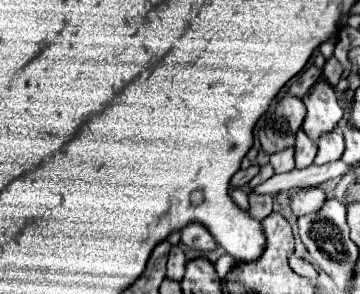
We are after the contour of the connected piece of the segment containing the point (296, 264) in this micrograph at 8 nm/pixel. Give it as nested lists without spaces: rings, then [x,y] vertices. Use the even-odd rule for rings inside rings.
[[[295,255],[291,257],[291,265],[293,265],[293,269],[295,269],[299,275],[303,275],[303,277],[309,278],[317,276],[313,274],[318,274],[316,269],[311,264],[307,263],[307,261],[301,261],[301,259],[297,259]]]

